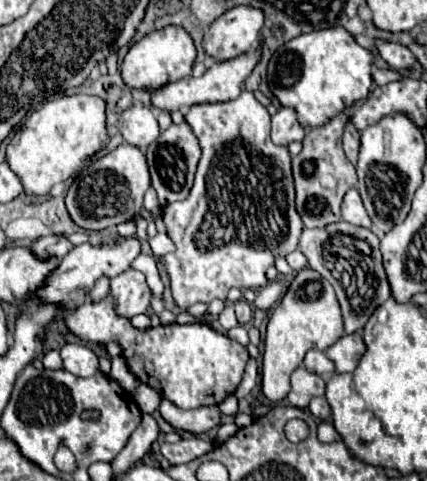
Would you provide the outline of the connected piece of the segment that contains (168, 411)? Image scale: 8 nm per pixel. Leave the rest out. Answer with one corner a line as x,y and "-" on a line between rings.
163,398
159,412
173,428
187,430
193,434
211,432
221,422
221,412
217,406
199,406
193,410
183,410
183,408
177,408
173,402

